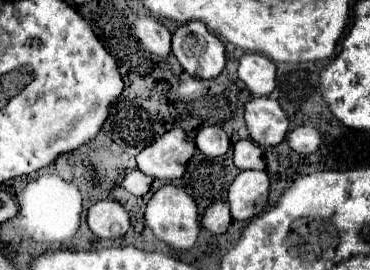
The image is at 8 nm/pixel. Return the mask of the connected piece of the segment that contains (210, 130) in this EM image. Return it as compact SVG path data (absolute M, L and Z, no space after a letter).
M221 126L201 128L195 136L195 144L205 156L211 156L211 158L223 156L229 150L229 138Z

